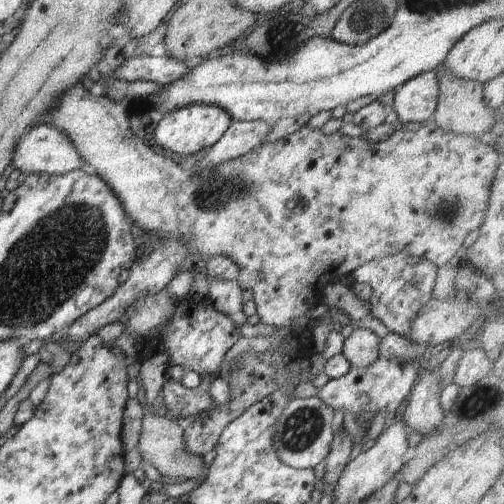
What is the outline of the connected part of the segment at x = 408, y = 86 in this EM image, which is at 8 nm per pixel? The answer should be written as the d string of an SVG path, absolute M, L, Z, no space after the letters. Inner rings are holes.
M436 71L418 74L395 88L393 107L398 125L406 122L426 122L434 116L438 104L438 77Z

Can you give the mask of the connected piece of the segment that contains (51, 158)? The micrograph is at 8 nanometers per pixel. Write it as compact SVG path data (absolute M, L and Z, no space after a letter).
M49 124L35 125L34 128L30 128L29 134L22 134L16 140L12 165L25 174L63 175L72 170L86 169L82 156L76 152L76 146L70 142L70 138Z

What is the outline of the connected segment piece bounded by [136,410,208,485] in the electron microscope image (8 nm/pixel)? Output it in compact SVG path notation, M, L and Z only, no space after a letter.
M145 410L142 418L141 434L136 447L142 456L143 463L150 464L162 476L169 476L172 479L183 478L184 481L191 481L197 485L200 478L205 478L207 466L202 462L203 458L194 456L186 450L186 443L183 435L184 425L166 416L163 412L152 414Z

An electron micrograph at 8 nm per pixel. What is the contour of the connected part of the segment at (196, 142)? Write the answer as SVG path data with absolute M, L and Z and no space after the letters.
M192 104L178 108L166 116L159 116L157 126L154 130L154 141L161 146L165 152L182 154L185 158L189 156L196 158L199 153L208 150L228 130L232 118L226 110L218 106L206 106L206 104Z

